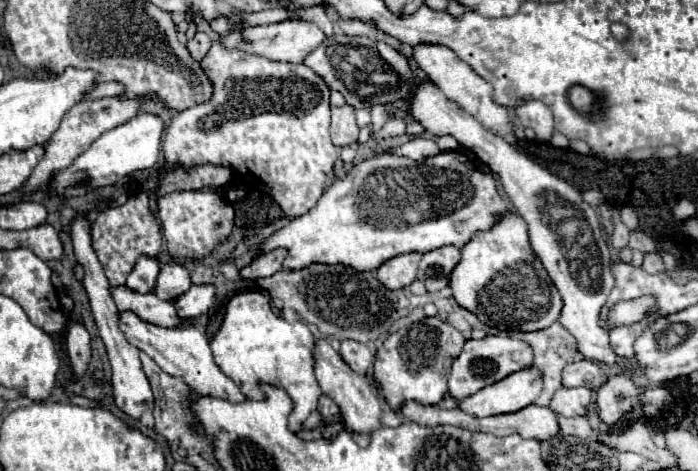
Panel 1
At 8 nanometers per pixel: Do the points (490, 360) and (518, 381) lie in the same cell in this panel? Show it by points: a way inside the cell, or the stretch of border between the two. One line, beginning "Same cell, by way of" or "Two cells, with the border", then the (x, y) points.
Two cells, with the border (458, 401), (470, 398), (479, 390), (485, 388), (485, 386), (499, 382), (499, 380), (503, 380), (509, 374), (527, 367)

